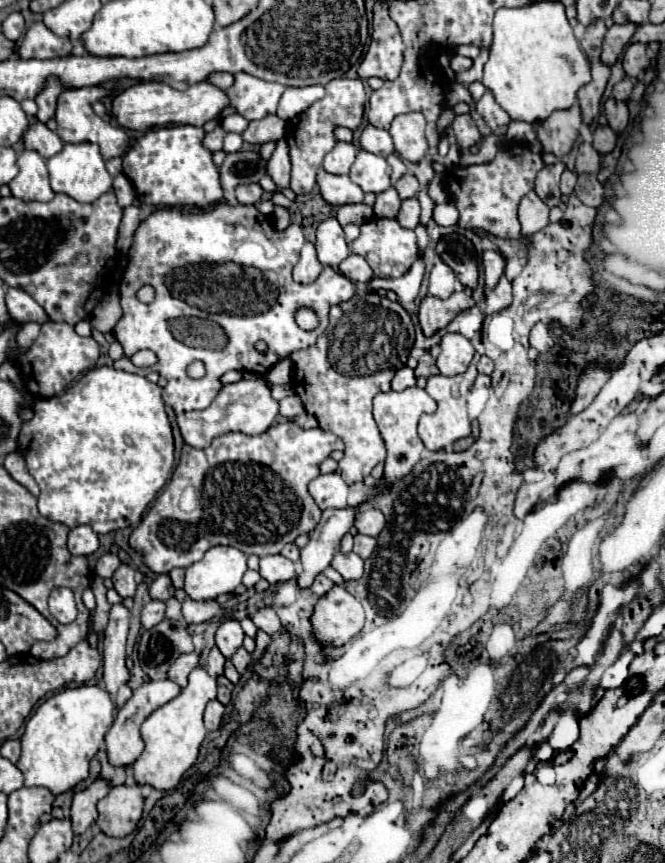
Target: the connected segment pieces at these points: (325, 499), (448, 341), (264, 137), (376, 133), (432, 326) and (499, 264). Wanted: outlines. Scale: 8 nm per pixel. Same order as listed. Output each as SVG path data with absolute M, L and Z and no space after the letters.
M337 473L319 475L317 479L313 479L309 483L309 493L311 493L311 497L315 499L315 503L319 505L321 511L341 509L341 507L347 505L349 485Z
M445 333L441 337L441 353L437 357L437 367L441 371L441 375L459 375L461 371L465 371L473 359L473 345L467 337L459 335L459 333Z
M267 115L265 119L251 121L249 127L243 131L243 139L253 145L261 145L267 141L277 141L285 135L285 121L277 115Z
M367 125L363 131L361 131L361 137L359 137L359 143L365 151L369 153L375 153L375 155L381 155L381 157L387 157L391 155L395 149L393 149L393 139L389 135L389 131L383 131L383 129L377 129L373 125Z
M463 291L453 293L449 299L437 299L437 297L427 295L419 305L419 325L425 337L431 337L435 331L445 329L457 313L473 305L475 301Z
M485 251L483 265L485 265L485 283L489 289L493 289L497 285L497 279L505 271L505 259L497 251Z

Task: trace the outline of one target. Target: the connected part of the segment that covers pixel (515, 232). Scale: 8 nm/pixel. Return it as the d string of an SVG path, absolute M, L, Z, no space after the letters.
M505 143L497 157L485 165L449 167L445 171L445 187L461 213L459 225L465 229L489 231L501 239L519 239L521 223L517 219L517 205L521 197L533 189L535 175L541 167L545 167L541 155L533 153L523 143Z

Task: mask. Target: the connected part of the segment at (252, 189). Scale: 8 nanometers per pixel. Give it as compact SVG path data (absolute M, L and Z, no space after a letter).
M257 183L241 185L241 187L237 187L237 189L235 189L235 197L237 197L237 199L239 199L239 203L243 203L243 205L259 203L261 195L263 195L263 189L261 189L261 185L257 185Z

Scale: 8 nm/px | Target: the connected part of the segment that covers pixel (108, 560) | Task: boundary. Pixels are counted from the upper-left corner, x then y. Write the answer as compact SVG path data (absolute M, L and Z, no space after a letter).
M105 553L105 555L101 555L101 557L99 557L95 571L97 571L97 575L99 575L99 577L111 577L111 575L113 575L113 571L115 571L119 565L121 565L119 557L115 557L113 553Z

